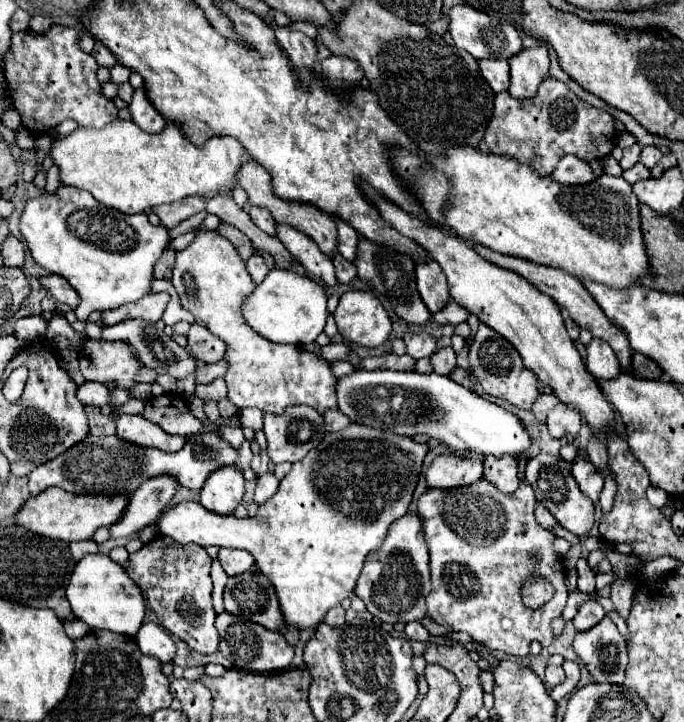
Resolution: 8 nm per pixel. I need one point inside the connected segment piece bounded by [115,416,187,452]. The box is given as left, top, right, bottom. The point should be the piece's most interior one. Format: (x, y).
(135, 429)

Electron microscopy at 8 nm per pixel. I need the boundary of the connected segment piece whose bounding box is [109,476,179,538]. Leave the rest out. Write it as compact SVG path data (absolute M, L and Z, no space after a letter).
M171 476L149 478L147 482L143 482L143 486L139 486L139 490L131 494L129 506L123 512L121 520L109 528L111 536L131 536L133 532L149 526L163 512L177 490L179 482L175 482Z

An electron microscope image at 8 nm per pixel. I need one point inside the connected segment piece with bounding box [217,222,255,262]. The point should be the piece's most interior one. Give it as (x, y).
(238, 239)

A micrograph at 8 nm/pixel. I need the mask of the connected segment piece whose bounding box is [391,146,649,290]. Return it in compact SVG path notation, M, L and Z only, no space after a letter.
M391 146L391 156L391 164L399 170L399 178L407 178L407 182L411 182L411 190L419 194L423 212L437 226L453 230L463 240L487 246L501 254L561 268L575 278L603 282L617 290L629 288L631 284L647 278L649 264L639 224L639 200L623 176L603 174L595 182L583 186L563 186L549 176L535 174L535 170L515 162L515 158L481 152L471 146L443 150L439 156L395 150L395 146Z

